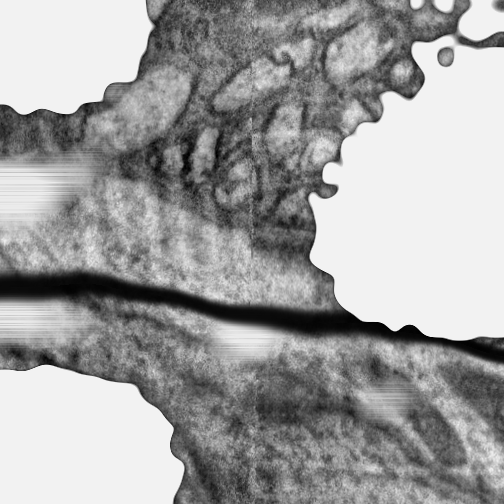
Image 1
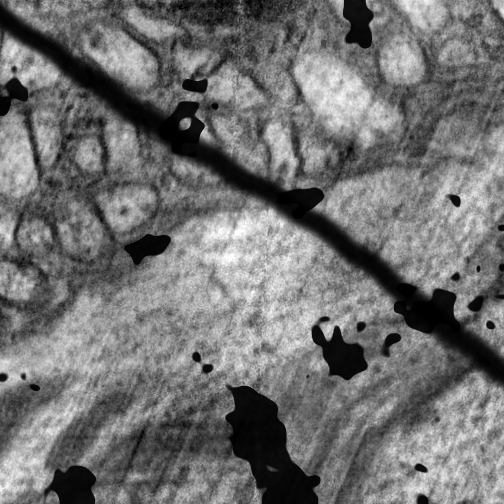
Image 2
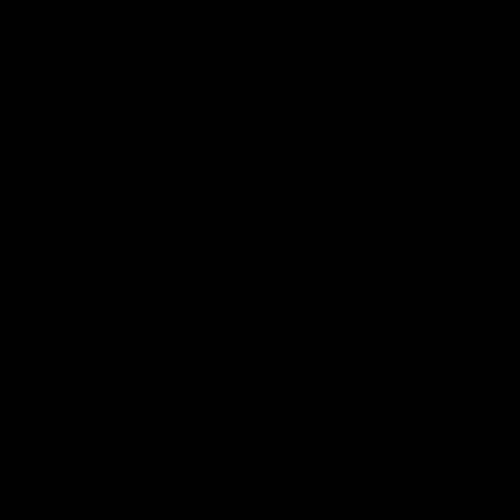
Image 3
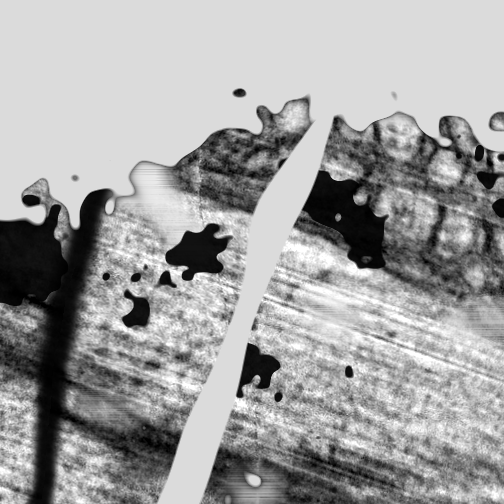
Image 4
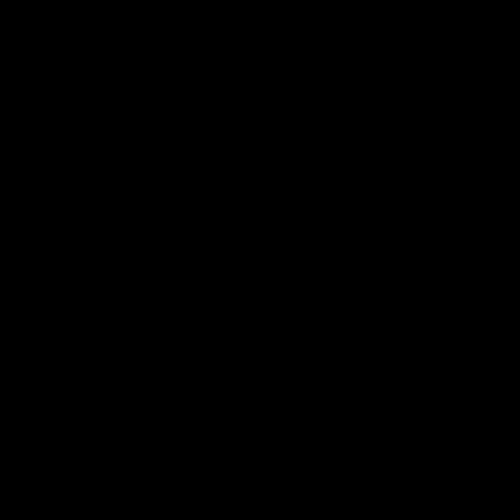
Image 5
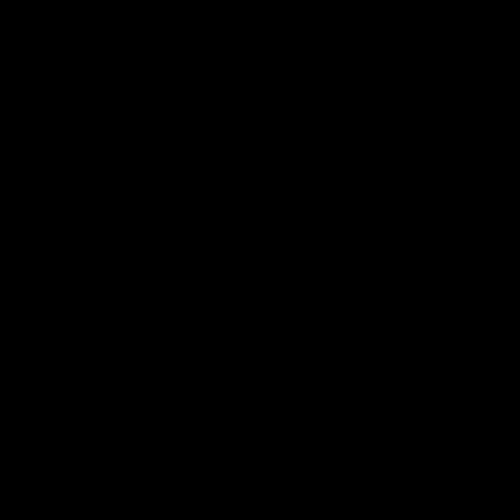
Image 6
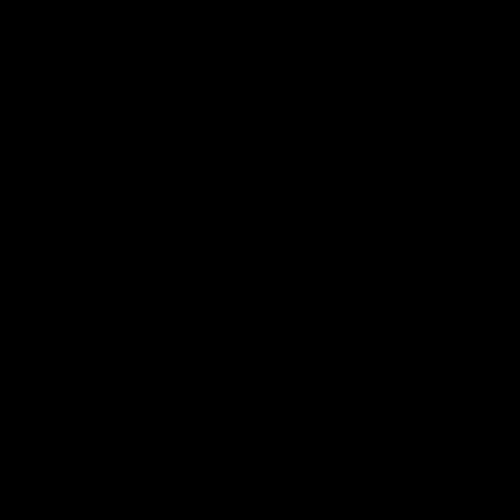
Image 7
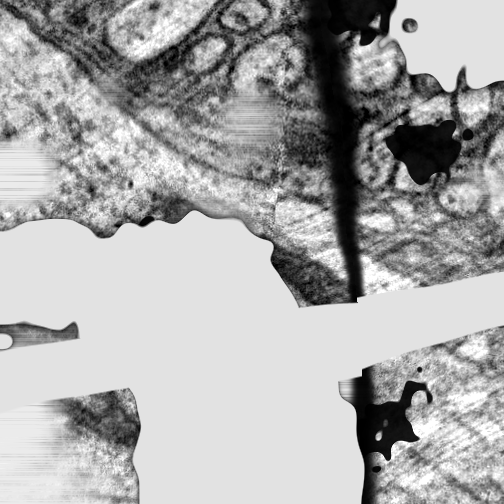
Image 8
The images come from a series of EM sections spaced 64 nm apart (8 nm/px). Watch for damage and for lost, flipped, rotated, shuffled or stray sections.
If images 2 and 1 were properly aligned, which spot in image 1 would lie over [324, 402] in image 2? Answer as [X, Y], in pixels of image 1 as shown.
[189, 392]

